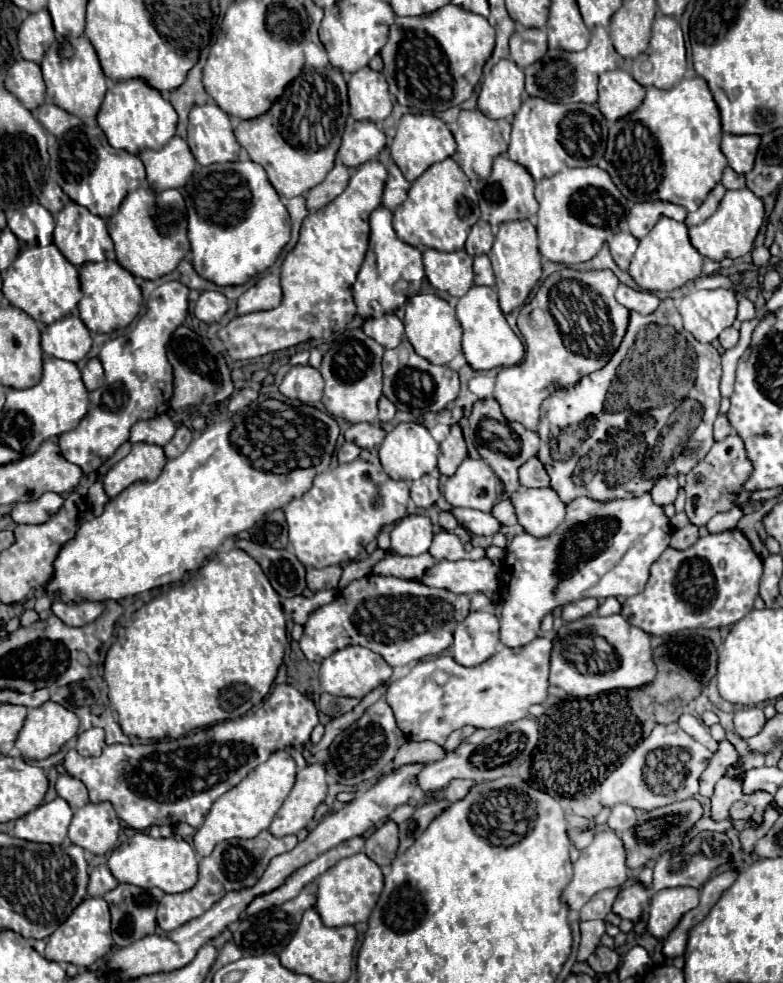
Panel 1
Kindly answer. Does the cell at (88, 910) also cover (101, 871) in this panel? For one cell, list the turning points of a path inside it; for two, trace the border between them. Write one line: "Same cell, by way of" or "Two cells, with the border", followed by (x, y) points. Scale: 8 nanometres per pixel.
Two cells, with the border (88, 895), (93, 897), (104, 897)

